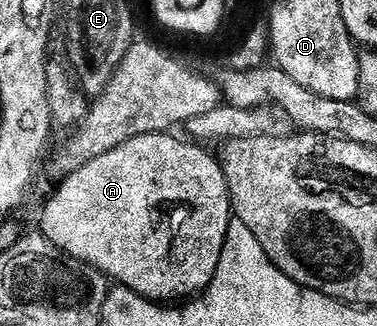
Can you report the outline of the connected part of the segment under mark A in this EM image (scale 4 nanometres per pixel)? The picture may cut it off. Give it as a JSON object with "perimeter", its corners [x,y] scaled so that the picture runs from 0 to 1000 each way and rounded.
{"perimeter":[[[432,405],[377,411],[366,423],[345,423],[345,436],[324,436],[324,448],[292,460],[292,472],[271,472],[247,491],[225,491],[218,512],[178,531],[180,543],[162,558],[159,580],[130,607],[127,629],[119,632],[117,653],[106,663],[103,709],[133,745],[154,755],[154,767],[164,767],[178,785],[196,788],[199,798],[249,816],[263,834],[273,834],[279,847],[305,862],[316,880],[342,883],[345,893],[363,896],[385,920],[406,926],[488,926],[538,899],[541,887],[557,877],[557,865],[578,828],[578,804],[589,791],[605,696],[621,669],[615,601],[605,589],[592,500],[576,482],[570,491],[541,457],[549,451],[520,436],[501,436],[496,426],[475,429],[472,420],[456,414],[467,411]]]}

